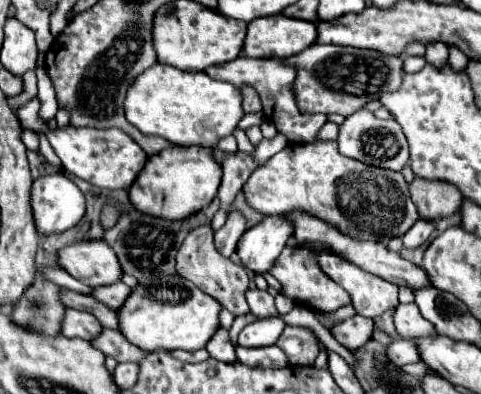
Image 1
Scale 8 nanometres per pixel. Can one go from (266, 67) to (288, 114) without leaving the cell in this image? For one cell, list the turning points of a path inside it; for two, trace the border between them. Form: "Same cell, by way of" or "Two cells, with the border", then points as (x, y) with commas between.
Same cell, by way of (279, 104), (282, 114)

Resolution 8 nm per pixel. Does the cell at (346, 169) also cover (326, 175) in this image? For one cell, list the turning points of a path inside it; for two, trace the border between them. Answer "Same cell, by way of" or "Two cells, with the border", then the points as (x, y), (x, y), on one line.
Same cell, by way of (336, 171)

